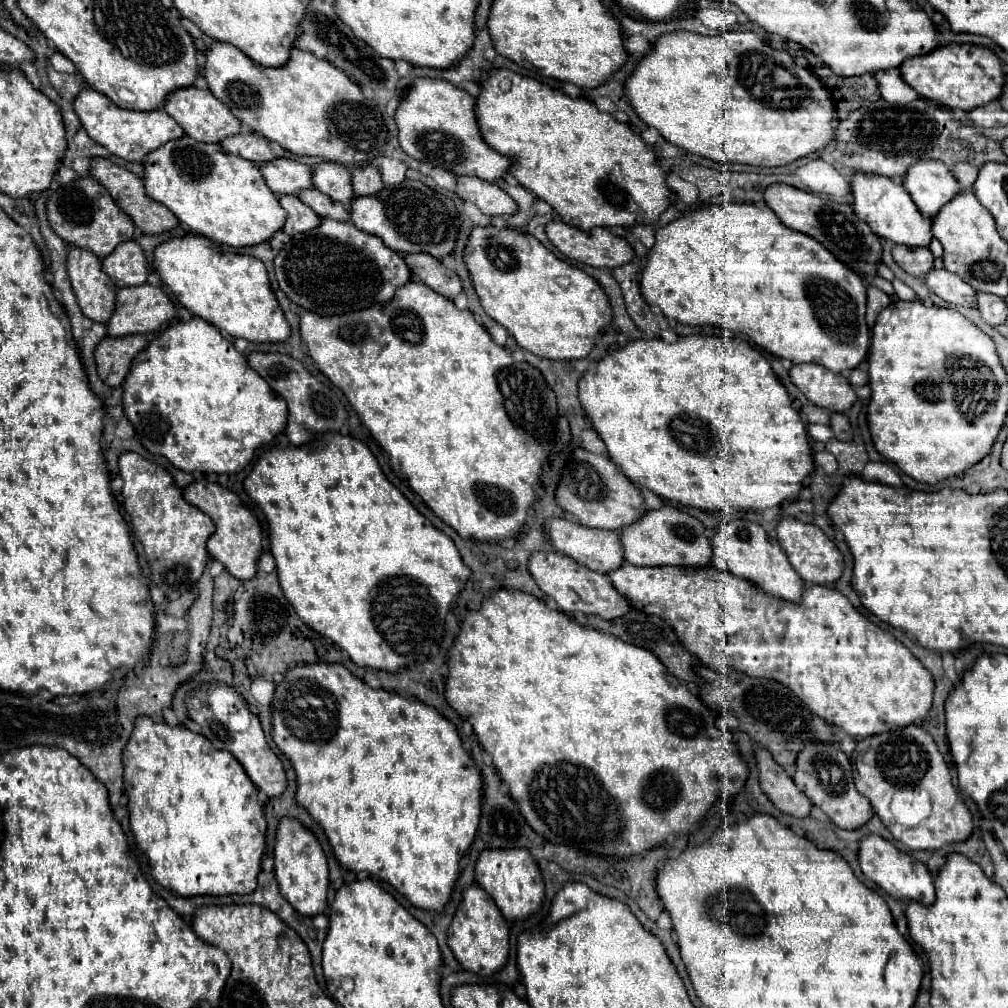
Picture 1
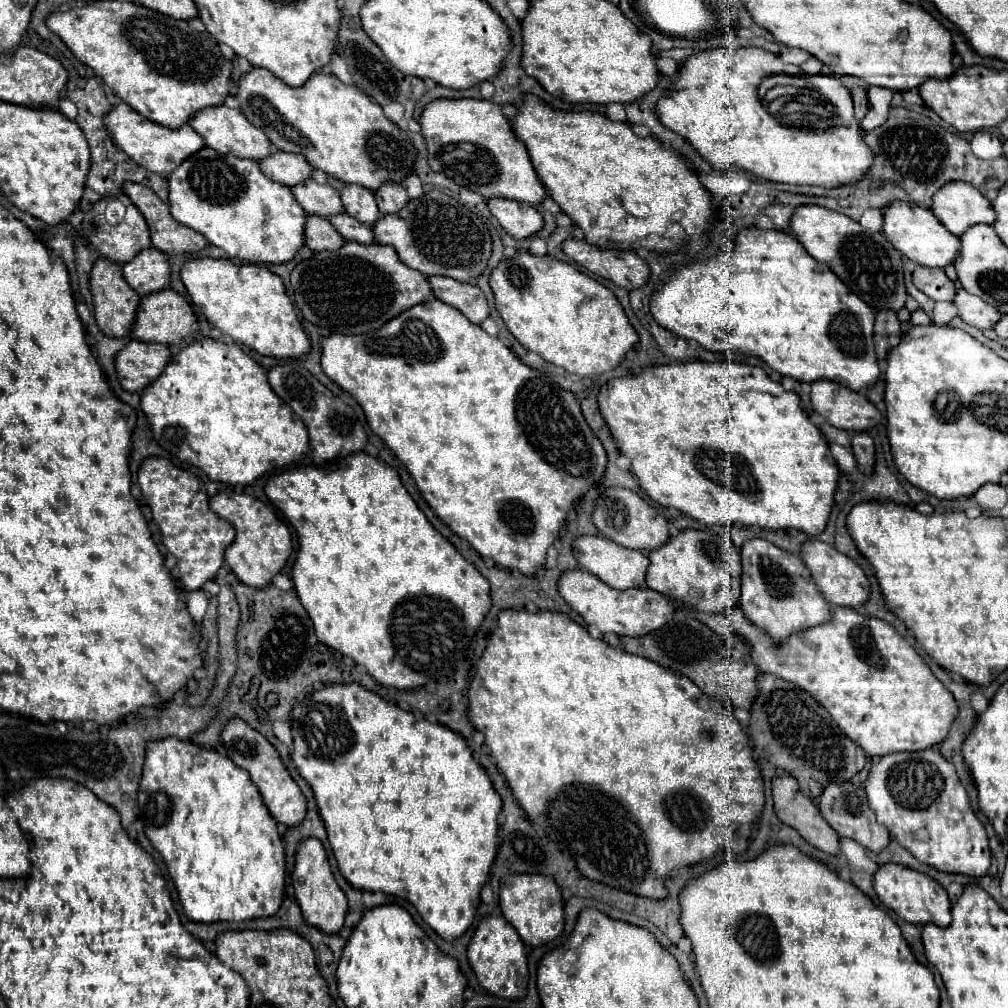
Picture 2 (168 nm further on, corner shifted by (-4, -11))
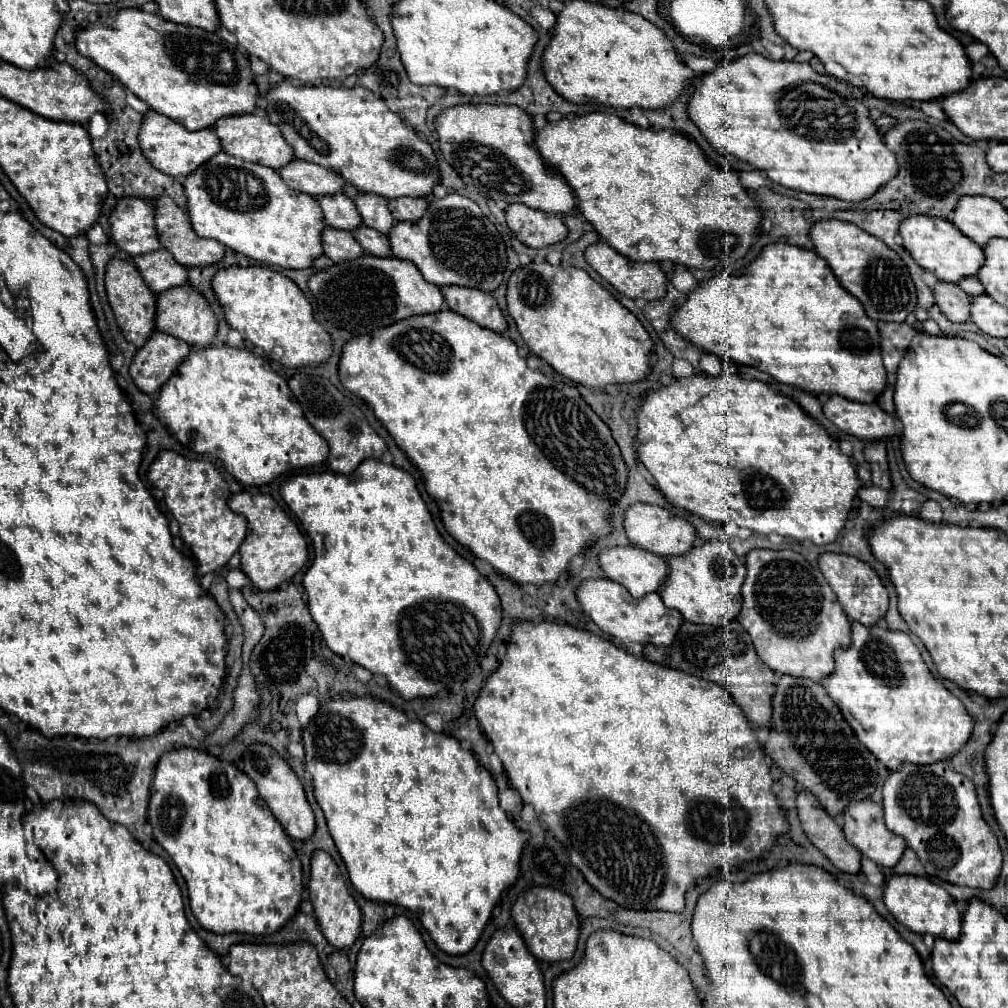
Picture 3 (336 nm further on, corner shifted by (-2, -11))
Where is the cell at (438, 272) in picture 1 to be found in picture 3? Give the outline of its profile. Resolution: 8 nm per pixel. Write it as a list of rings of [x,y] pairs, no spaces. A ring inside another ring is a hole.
[[[464,286],[440,288],[440,292],[450,310],[470,318],[482,328],[488,328],[494,332],[506,330],[506,320],[498,308],[498,302],[490,294],[480,292],[476,288],[464,288]]]

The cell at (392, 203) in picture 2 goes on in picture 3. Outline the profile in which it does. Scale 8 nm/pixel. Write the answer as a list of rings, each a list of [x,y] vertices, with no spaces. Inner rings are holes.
[[[406,196],[406,198],[392,198],[392,200],[388,200],[388,208],[390,208],[390,212],[392,212],[392,216],[396,220],[410,220],[410,222],[414,222],[414,220],[418,220],[426,212],[428,202],[426,202],[426,198],[410,198],[410,196]]]

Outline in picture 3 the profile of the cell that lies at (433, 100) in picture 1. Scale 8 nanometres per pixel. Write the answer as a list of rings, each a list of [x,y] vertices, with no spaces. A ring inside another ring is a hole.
[[[462,104],[452,106],[440,112],[434,120],[436,132],[438,132],[438,146],[442,156],[446,158],[452,168],[464,176],[464,164],[466,164],[466,178],[464,184],[482,192],[486,198],[492,198],[496,202],[504,204],[524,204],[534,210],[542,212],[554,212],[554,214],[566,214],[576,210],[576,198],[562,174],[558,174],[554,168],[546,166],[544,160],[538,156],[534,148],[534,126],[528,112],[524,112],[518,106],[498,106],[498,104]]]

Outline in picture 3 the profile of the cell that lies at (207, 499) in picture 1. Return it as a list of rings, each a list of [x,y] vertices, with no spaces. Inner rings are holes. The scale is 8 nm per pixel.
[[[242,490],[230,496],[228,508],[232,508],[232,512],[242,514],[248,520],[248,532],[238,550],[240,570],[250,578],[250,582],[258,590],[278,588],[284,580],[290,580],[306,564],[308,544],[302,532],[298,530],[296,522],[284,512],[284,508],[272,496],[264,494],[252,496],[250,492]]]

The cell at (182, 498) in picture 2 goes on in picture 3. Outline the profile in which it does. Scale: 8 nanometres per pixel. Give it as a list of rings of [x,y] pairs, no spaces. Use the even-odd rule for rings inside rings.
[[[164,450],[150,464],[146,478],[154,488],[164,492],[166,508],[178,522],[180,536],[196,560],[196,574],[204,576],[224,568],[246,536],[246,520],[228,508],[226,500],[230,488],[216,466],[206,460],[188,460],[176,452]]]

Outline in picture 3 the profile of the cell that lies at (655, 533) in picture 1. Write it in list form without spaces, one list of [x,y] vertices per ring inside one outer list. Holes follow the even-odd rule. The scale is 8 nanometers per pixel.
[[[706,540],[686,552],[686,556],[668,558],[668,578],[660,584],[658,594],[668,608],[678,610],[688,622],[724,626],[736,620],[742,608],[740,586],[744,582],[744,576],[744,562],[722,540]]]

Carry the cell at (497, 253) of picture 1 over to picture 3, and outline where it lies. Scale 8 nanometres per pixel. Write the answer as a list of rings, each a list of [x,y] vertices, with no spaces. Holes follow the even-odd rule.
[[[530,262],[526,266],[520,266],[512,272],[506,284],[506,302],[522,340],[558,374],[592,388],[620,382],[638,382],[646,378],[650,370],[648,356],[652,352],[652,340],[648,332],[628,308],[624,308],[604,286],[592,280],[584,270],[572,266],[552,266],[548,262]]]

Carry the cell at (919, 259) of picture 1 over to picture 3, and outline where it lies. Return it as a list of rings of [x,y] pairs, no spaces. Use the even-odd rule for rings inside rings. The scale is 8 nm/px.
[[[938,280],[936,286],[932,288],[932,294],[934,294],[934,300],[940,306],[942,314],[950,322],[966,322],[968,320],[970,298],[964,290],[958,288],[958,284]]]

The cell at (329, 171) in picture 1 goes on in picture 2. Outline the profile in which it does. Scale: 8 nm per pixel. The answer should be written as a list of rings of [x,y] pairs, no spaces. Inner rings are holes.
[[[346,186],[342,192],[342,202],[346,208],[346,214],[354,216],[356,220],[372,226],[376,220],[380,220],[380,210],[374,200],[374,192],[366,190],[362,186]]]

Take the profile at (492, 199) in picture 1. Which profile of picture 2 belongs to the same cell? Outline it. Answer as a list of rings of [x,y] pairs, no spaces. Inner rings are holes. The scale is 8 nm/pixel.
[[[490,198],[488,206],[500,226],[516,240],[530,238],[544,228],[542,214],[524,202],[514,202],[506,198]]]

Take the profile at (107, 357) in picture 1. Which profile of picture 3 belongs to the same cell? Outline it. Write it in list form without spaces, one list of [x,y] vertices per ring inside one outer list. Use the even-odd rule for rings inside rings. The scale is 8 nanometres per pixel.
[[[154,332],[146,344],[136,352],[130,364],[130,378],[146,392],[158,392],[158,388],[176,372],[178,364],[188,356],[190,346],[170,334]]]

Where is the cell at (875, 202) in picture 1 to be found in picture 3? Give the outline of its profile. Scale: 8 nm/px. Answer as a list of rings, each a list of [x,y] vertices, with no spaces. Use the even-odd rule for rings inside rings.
[[[910,214],[910,218],[902,220],[900,224],[900,236],[910,256],[922,268],[930,270],[938,280],[944,280],[944,282],[958,282],[964,276],[974,276],[984,262],[984,252],[978,244],[974,244],[970,238],[958,232],[958,228],[954,228],[952,222],[936,216]]]

